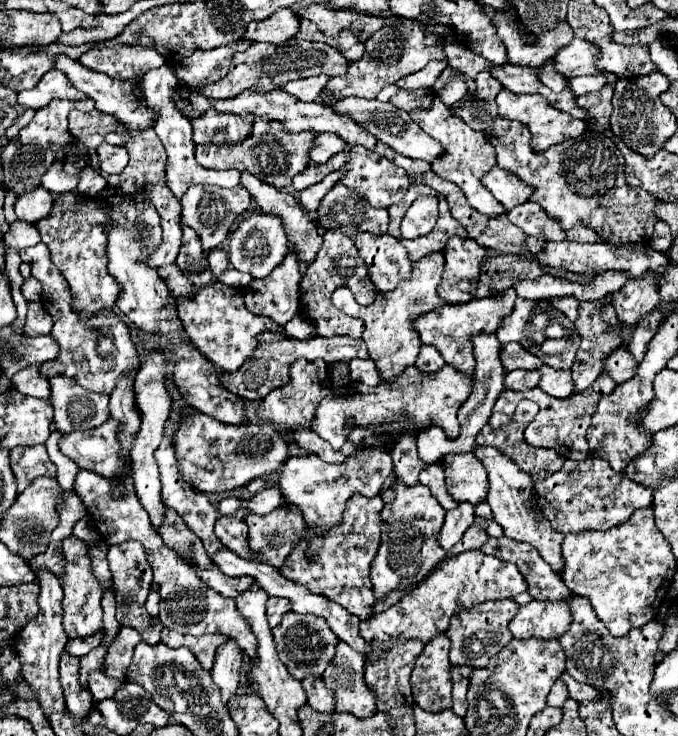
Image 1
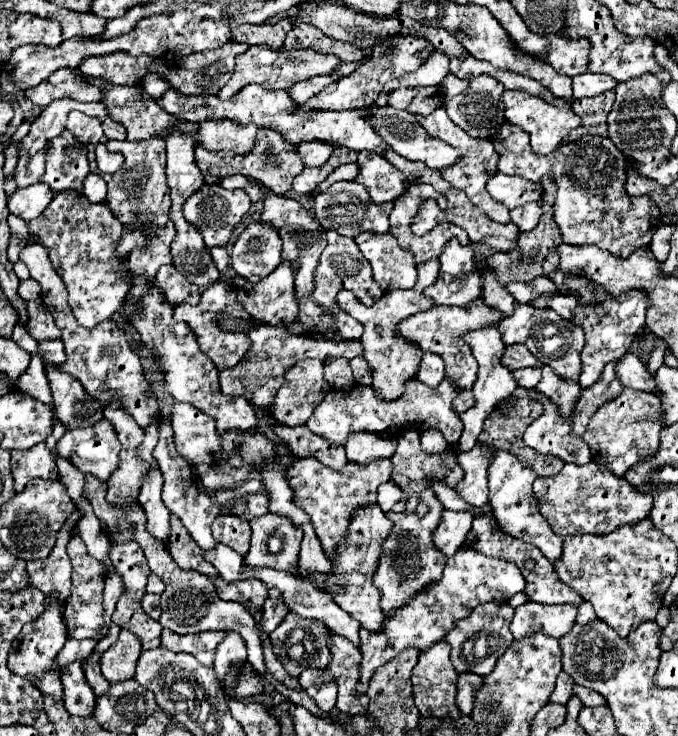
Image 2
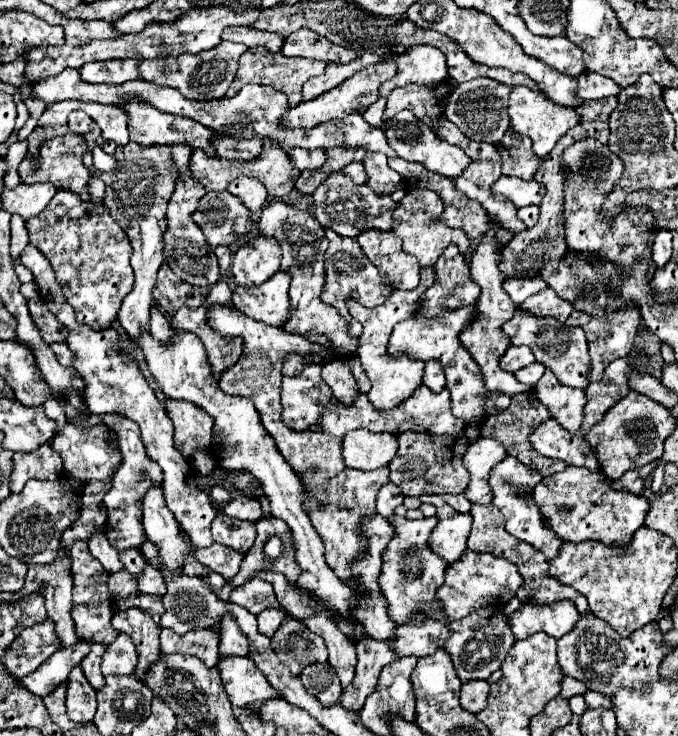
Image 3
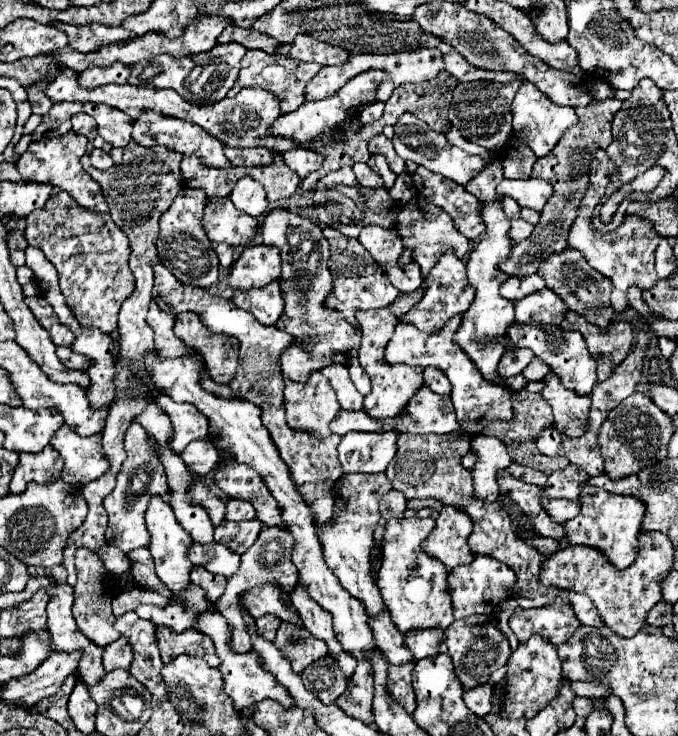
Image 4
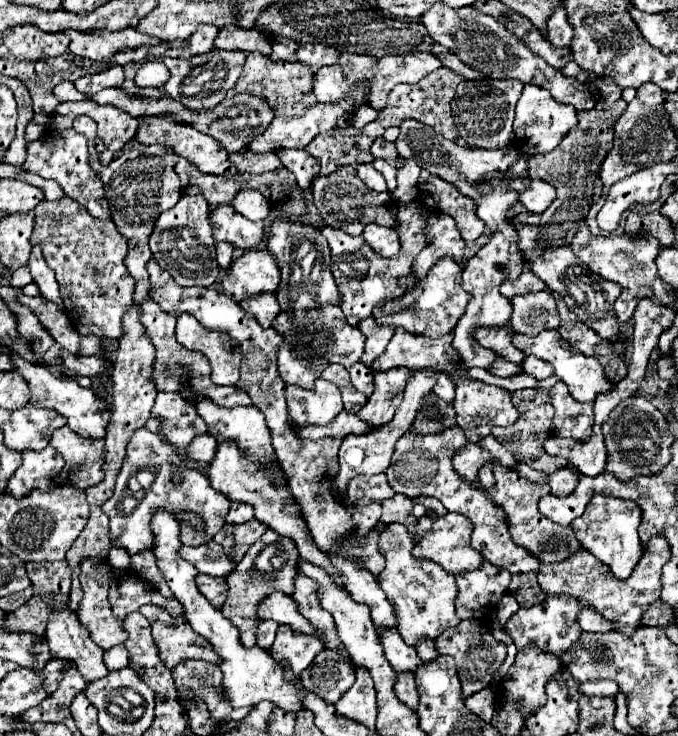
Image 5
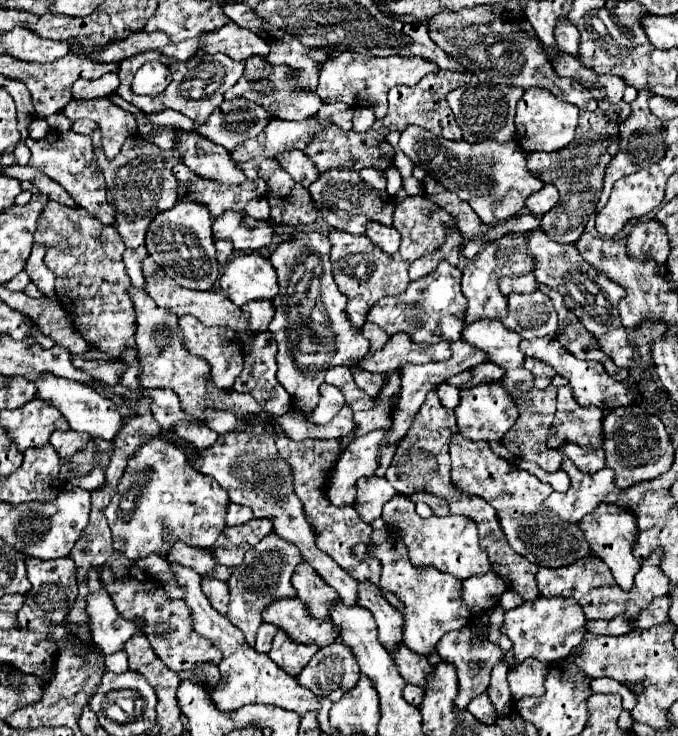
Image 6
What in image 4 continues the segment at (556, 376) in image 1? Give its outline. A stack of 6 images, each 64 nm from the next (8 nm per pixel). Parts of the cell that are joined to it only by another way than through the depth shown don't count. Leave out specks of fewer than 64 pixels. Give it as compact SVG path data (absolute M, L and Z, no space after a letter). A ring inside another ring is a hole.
M548 372L542 384L540 396L554 412L554 426L568 436L582 436L588 422L590 396L582 396L564 388L554 372Z

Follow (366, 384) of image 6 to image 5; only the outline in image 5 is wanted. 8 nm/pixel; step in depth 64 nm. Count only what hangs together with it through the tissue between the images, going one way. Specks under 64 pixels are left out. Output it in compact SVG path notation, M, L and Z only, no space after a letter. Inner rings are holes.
M356 362L356 364L350 368L350 378L352 378L352 384L354 384L354 388L356 388L356 390L364 392L366 396L370 396L370 394L372 394L374 378L372 378L372 372L370 372L364 364Z

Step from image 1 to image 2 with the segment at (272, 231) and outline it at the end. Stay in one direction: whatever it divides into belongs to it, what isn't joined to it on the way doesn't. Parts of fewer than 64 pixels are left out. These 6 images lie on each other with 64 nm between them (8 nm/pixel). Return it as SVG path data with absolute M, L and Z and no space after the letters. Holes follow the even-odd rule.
M250 222L232 248L232 268L250 282L260 282L282 262L282 238L272 224Z

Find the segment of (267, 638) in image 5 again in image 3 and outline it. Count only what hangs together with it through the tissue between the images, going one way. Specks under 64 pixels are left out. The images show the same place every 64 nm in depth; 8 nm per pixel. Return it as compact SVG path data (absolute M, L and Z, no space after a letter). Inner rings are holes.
M266 608L264 612L258 614L258 630L264 634L264 636L272 636L280 622L284 620L286 616L286 610L284 608Z

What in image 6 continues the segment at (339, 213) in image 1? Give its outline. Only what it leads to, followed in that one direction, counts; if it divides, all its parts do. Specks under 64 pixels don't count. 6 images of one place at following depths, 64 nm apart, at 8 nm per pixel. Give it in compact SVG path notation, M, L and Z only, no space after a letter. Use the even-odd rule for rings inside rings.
M344 168L326 170L318 176L318 180L308 190L312 194L316 210L320 210L322 218L336 230L344 230L354 236L360 236L366 232L368 222L380 222L392 226L396 200L386 192L378 192L372 186L368 186L354 170L344 170Z

